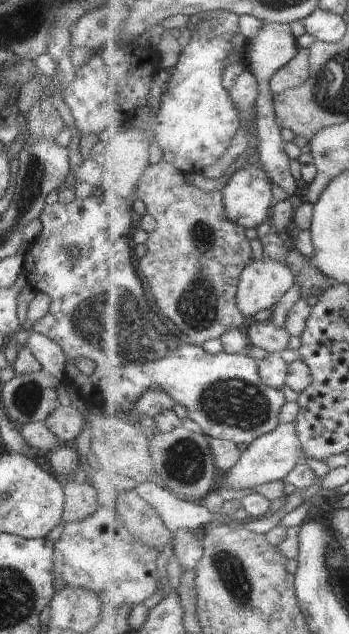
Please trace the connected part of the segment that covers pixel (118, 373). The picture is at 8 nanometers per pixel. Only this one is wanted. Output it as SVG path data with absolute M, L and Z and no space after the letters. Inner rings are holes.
M112 169L112 176L110 177L109 181L103 185L101 188L96 189L92 191L87 197L80 197L77 195L75 198L70 203L67 204L62 204L57 202L52 202L52 203L45 203L43 206L43 209L41 210L41 213L38 215L38 219L40 220L40 223L42 224L42 230L40 231L39 236L37 239L34 239L30 241L26 248L24 249L24 253L22 254L23 259L22 259L22 269L24 272L24 276L26 277L26 283L31 287L31 289L37 291L37 292L43 292L46 293L50 297L50 304L45 311L45 313L39 318L36 319L33 323L27 325L27 328L33 332L37 332L40 334L43 334L45 337L48 337L49 339L52 339L61 349L65 358L64 361L64 379L66 382L68 382L71 387L77 391L77 393L80 396L80 401L83 402L85 405L88 405L89 407L95 409L97 412L100 413L109 413L109 414L123 414L127 417L131 418L131 415L133 413L133 409L136 406L137 401L141 399L147 393L149 390L163 390L166 391L174 400L175 403L179 403L182 405L187 413L188 413L188 419L191 419L195 421L202 429L203 433L207 435L209 438L219 438L220 440L231 440L233 443L245 443L245 445L250 446L253 442L256 441L256 439L259 439L261 436L267 435L268 433L271 433L272 431L275 431L279 426L280 426L280 411L281 408L287 403L285 402L285 395L281 392L281 390L277 390L275 388L269 387L262 379L260 376L260 369L257 364L257 360L249 357L247 354L228 354L225 351L219 352L217 354L211 354L207 353L207 351L204 351L201 346L198 346L197 344L194 344L193 342L189 341L189 339L185 336L182 335L179 337L179 335L171 335L171 331L167 329L167 325L163 323L163 321L159 321L157 319L157 315L153 313L153 304L151 299L147 299L145 297L146 291L143 289L143 285L141 285L141 279L139 279L139 275L137 275L138 271L135 271L135 265L133 265L134 261L134 255L131 255L131 225L133 225L134 219L131 219L131 209L129 209L129 202L130 199L127 197L126 194L124 194L116 185L114 179L113 179L113 169ZM65 247L77 247L77 257L73 259L73 261L69 261L67 257L67 251L65 251Z

